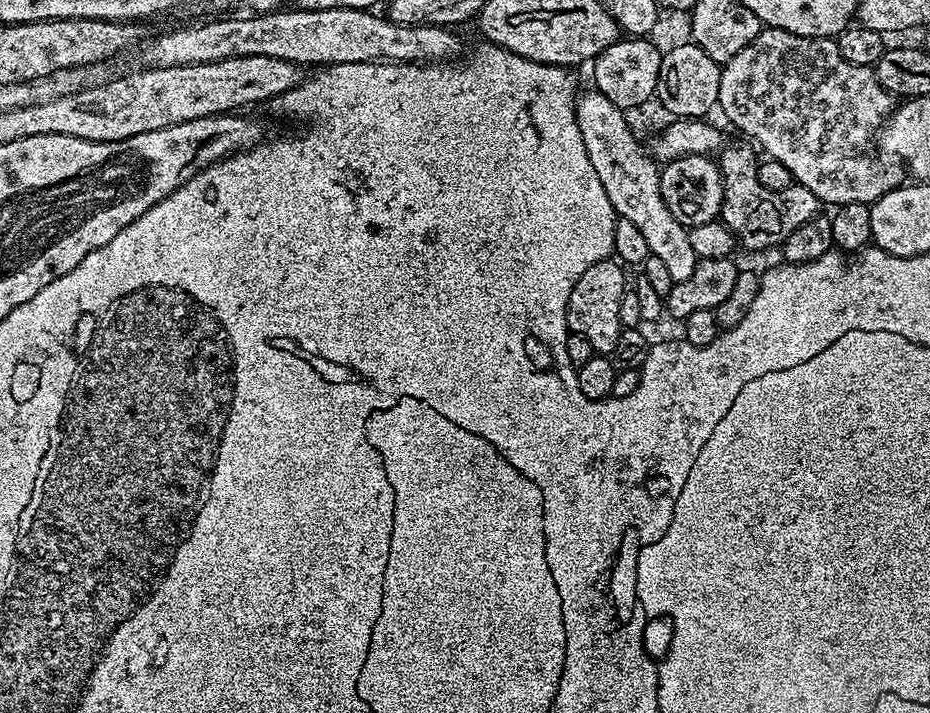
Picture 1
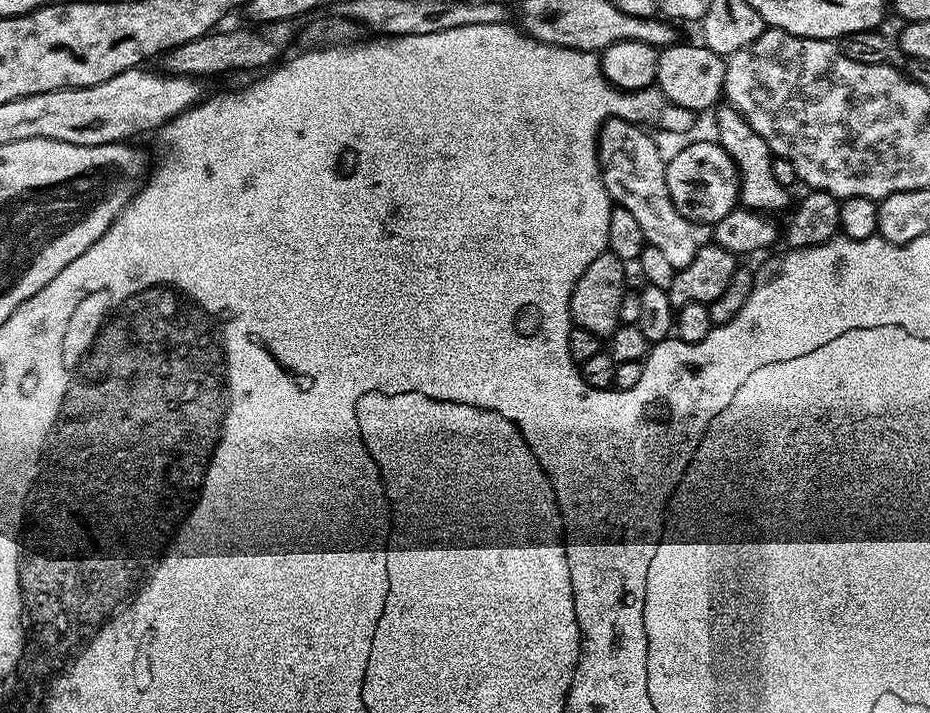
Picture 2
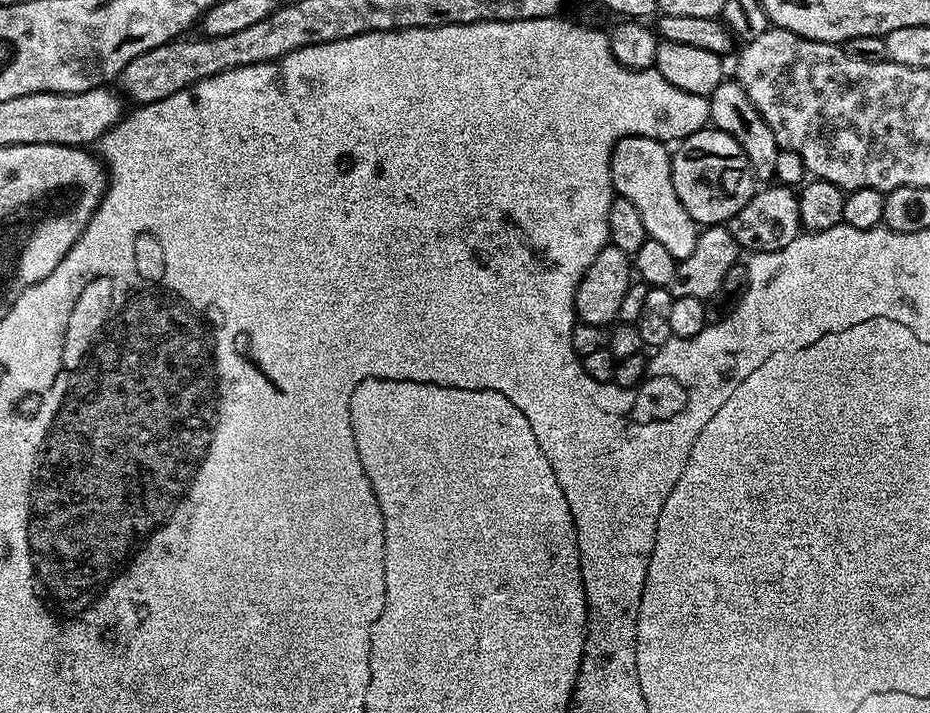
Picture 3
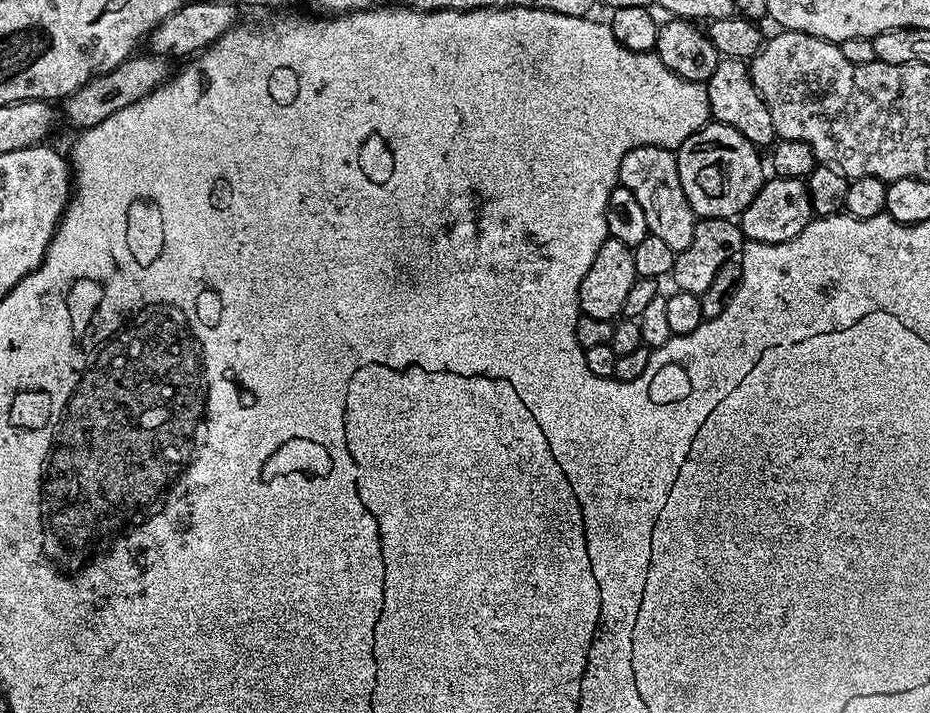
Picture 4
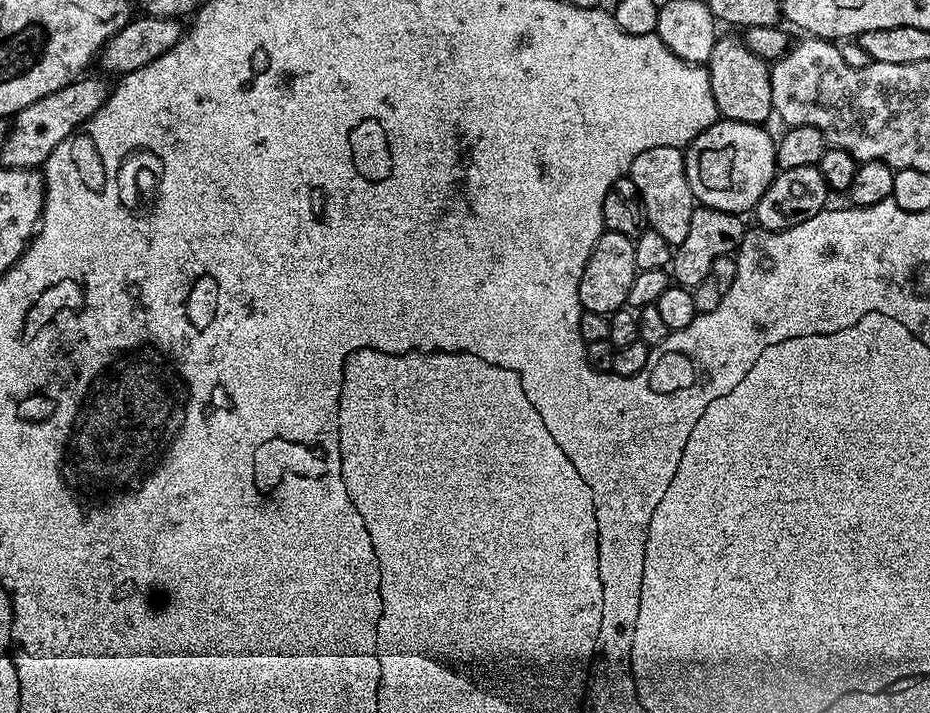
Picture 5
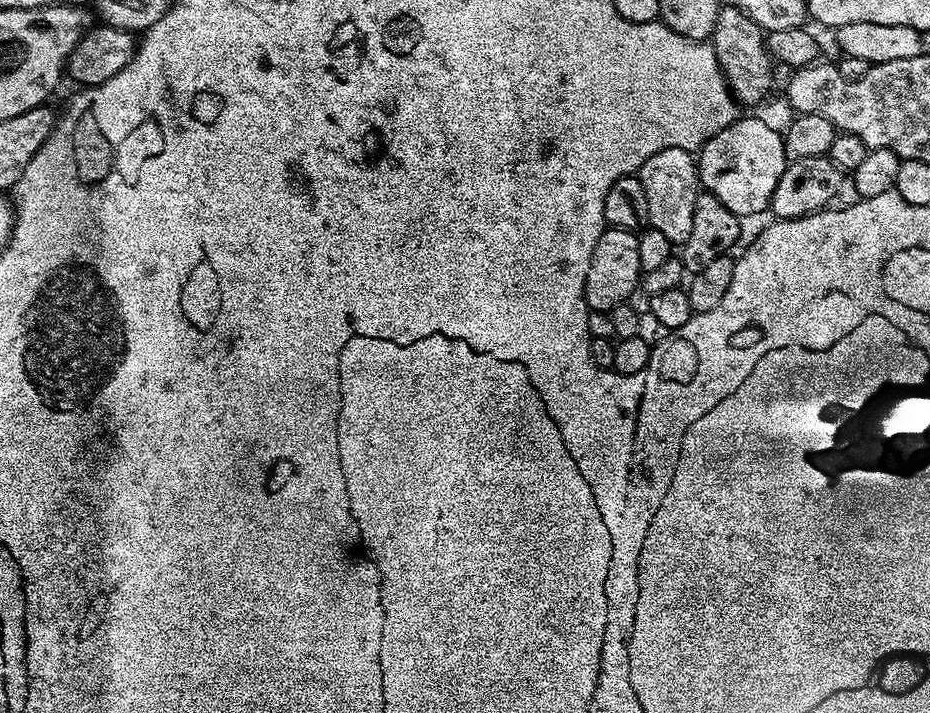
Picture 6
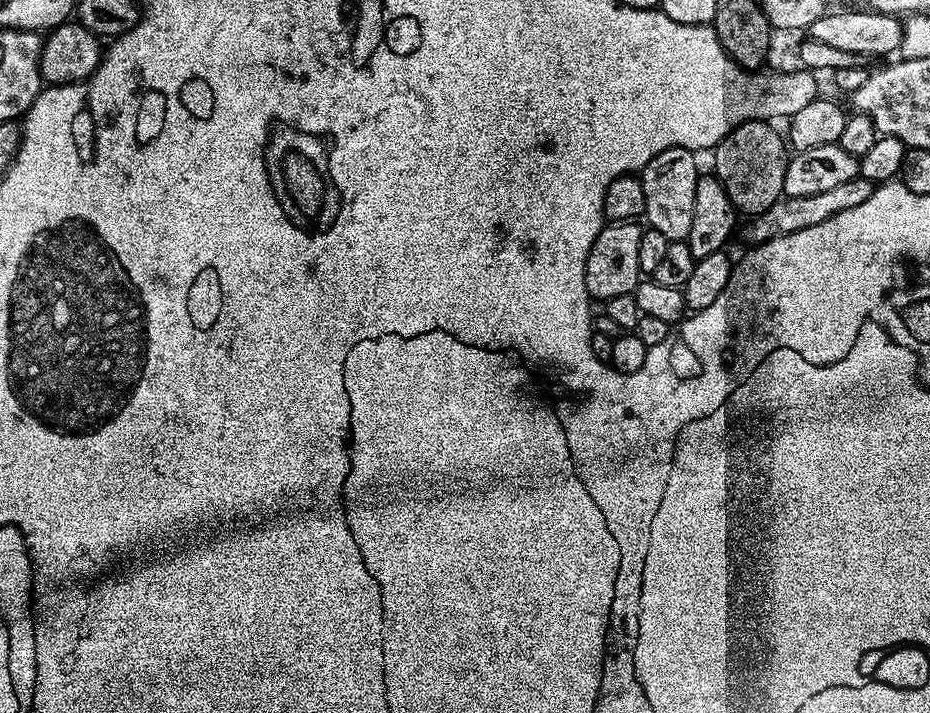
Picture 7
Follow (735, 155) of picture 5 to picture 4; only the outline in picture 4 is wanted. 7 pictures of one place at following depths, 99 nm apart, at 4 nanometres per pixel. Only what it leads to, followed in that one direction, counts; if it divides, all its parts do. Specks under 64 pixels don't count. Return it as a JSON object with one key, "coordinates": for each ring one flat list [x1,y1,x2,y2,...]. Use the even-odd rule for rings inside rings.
{"coordinates":[[709,122,690,134,690,138,675,149,678,178,697,217,736,218,746,206,750,206,754,194,758,194,766,179,765,161,763,164,756,152,759,152,757,145,742,138,738,130,715,122]]}

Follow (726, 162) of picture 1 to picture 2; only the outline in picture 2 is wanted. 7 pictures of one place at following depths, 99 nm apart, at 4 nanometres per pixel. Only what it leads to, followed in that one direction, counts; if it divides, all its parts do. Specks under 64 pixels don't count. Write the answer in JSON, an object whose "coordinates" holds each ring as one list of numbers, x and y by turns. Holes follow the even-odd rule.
{"coordinates":[[731,106,723,107,715,109,715,112,717,112,716,133,714,133,714,136,720,145,724,147,726,154,730,154,734,166,740,171,739,203,755,212,780,214,784,207,786,207,785,209,789,207,788,195,790,195,790,192,789,189,783,188,774,179,774,174,772,173,774,159,772,151,766,146,766,142,762,142,762,137,752,129,750,122,746,122,746,118,742,118,742,114,738,114,736,108]]}

